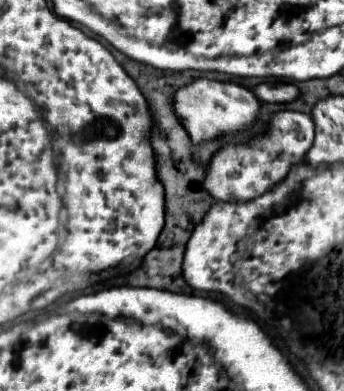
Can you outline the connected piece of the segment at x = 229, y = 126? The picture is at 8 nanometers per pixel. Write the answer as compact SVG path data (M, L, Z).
M200 78L192 84L180 88L174 96L174 110L182 118L182 124L190 132L190 138L194 144L200 144L202 140L210 140L222 132L236 132L244 126L250 126L258 116L260 100L248 90L234 82L218 82Z

